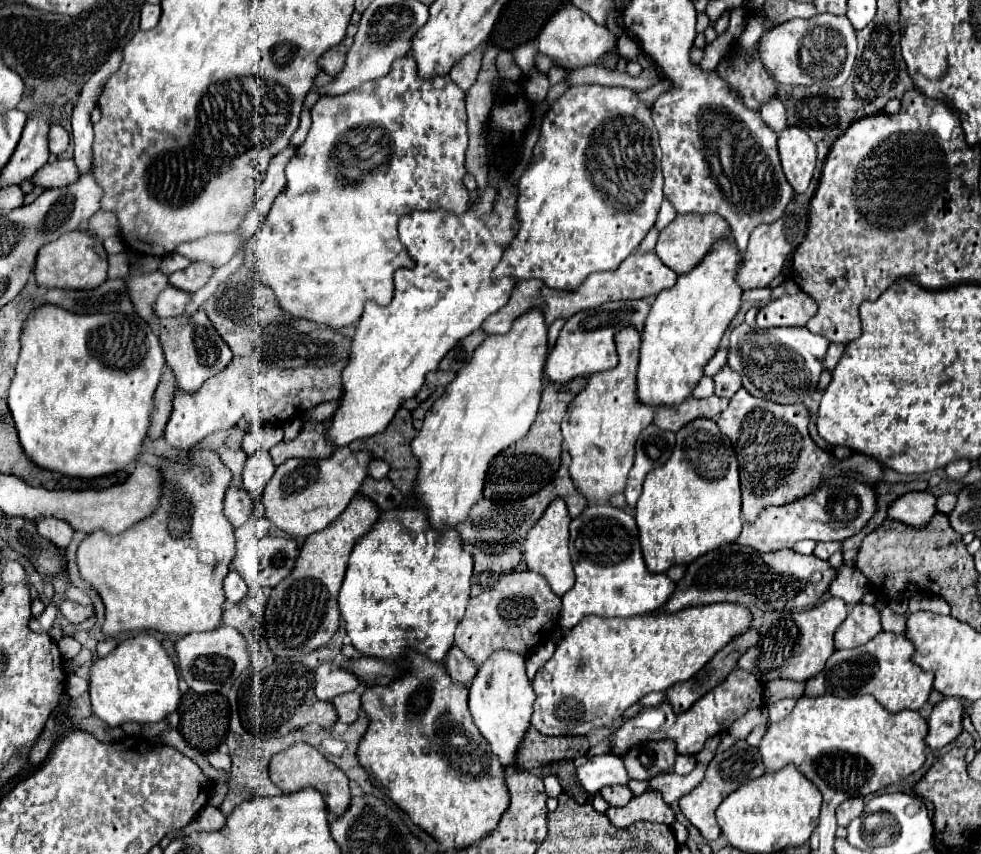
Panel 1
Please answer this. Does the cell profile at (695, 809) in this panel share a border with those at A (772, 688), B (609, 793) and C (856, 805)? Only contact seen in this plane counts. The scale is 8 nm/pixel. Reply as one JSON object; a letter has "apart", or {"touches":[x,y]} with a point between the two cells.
{"A":"apart","B":"apart","C":"apart"}

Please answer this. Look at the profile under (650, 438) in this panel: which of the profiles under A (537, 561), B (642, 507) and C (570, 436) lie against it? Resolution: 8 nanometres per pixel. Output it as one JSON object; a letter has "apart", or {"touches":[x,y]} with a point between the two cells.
{"A":"apart","B":{"touches":[654,468]},"C":{"touches":[634,456]}}

